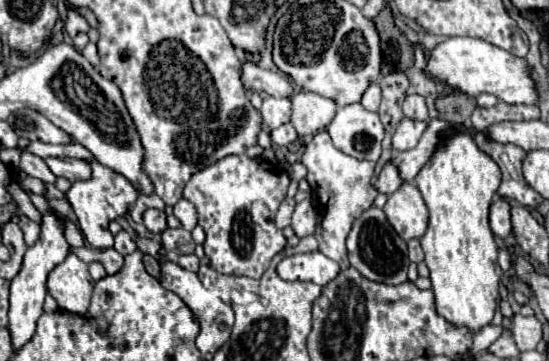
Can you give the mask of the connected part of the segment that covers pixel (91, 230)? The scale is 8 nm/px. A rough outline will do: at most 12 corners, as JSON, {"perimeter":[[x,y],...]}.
{"perimeter":[[93,163],[65,193],[87,243],[113,245],[109,221],[139,193],[123,175]]}

